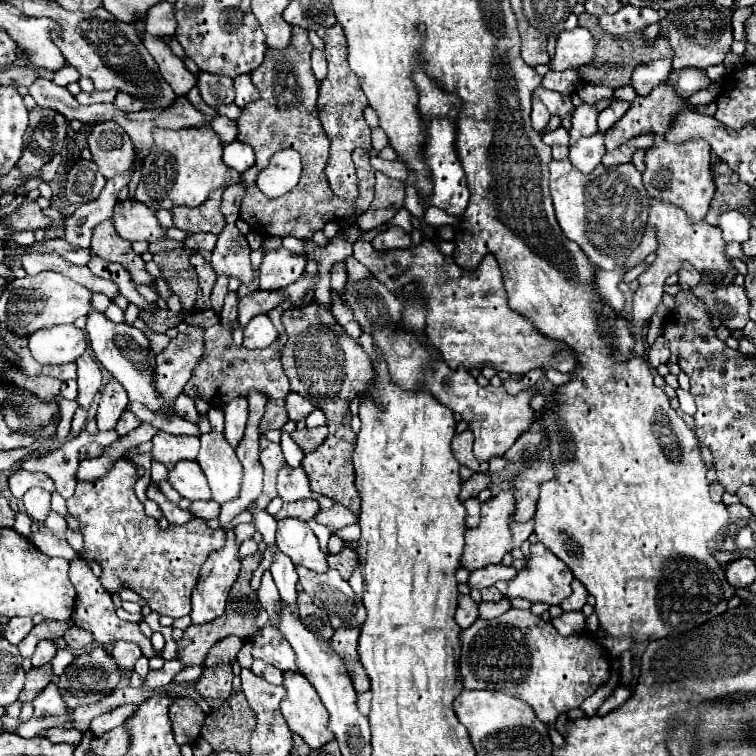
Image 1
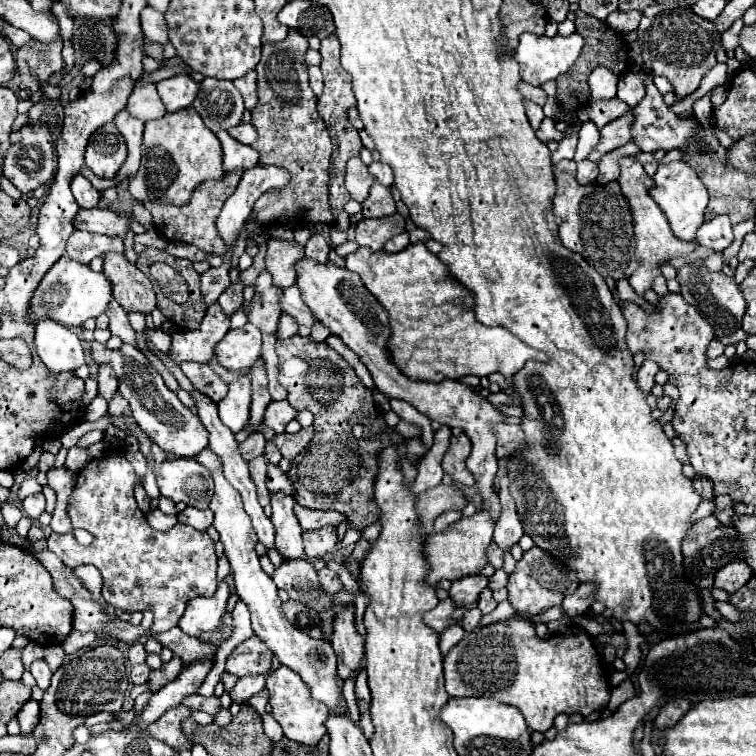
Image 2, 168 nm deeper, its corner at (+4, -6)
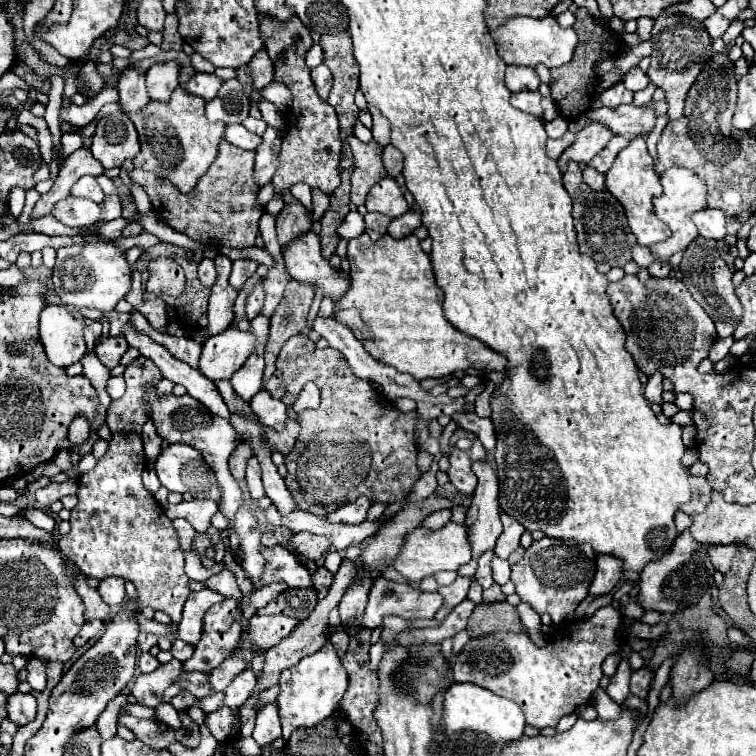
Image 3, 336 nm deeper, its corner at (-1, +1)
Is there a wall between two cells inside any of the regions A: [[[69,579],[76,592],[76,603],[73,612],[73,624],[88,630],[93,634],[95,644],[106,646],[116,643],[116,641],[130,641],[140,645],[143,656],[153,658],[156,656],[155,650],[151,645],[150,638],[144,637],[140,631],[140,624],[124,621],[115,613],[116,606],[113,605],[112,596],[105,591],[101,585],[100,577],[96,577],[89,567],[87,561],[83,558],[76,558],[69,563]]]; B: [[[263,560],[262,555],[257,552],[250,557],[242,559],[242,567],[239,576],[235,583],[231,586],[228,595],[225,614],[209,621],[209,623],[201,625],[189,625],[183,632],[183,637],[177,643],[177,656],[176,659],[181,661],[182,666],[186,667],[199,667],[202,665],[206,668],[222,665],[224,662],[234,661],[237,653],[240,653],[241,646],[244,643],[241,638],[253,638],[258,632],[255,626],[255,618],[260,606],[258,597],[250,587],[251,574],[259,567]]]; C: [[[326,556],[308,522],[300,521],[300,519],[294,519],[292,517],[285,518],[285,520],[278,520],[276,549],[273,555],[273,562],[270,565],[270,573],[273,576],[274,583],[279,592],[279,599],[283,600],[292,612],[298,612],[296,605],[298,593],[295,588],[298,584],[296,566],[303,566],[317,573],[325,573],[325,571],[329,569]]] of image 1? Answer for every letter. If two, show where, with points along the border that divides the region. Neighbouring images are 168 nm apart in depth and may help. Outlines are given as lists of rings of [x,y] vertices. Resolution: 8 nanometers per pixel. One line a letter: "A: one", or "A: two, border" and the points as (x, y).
A: one
B: two, border (240, 638), (236, 635), (221, 638), (206, 653), (202, 661), (203, 663)
C: two, border (276, 548), (287, 555), (296, 565)

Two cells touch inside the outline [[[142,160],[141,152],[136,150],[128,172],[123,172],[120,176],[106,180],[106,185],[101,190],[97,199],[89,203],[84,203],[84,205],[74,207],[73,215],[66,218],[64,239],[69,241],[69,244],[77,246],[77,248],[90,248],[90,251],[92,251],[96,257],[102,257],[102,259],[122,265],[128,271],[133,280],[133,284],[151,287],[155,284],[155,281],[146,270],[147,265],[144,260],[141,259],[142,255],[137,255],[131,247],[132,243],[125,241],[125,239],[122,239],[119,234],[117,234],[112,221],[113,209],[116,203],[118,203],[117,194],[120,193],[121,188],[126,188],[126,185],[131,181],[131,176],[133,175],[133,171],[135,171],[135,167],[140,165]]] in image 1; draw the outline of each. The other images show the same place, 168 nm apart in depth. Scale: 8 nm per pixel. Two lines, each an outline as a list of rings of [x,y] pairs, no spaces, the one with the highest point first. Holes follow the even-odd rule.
[[[136,150],[128,172],[106,180],[106,185],[97,199],[74,207],[73,215],[66,218],[65,225],[64,239],[69,241],[69,244],[81,249],[90,248],[95,227],[106,219],[112,218],[113,209],[118,203],[117,194],[120,193],[121,188],[126,188],[126,185],[131,181],[135,167],[140,165],[142,160],[141,152]]]
[[[112,218],[106,219],[95,227],[92,233],[90,251],[112,263],[122,265],[129,273],[133,284],[151,287],[153,277],[146,270],[146,263],[132,249],[132,243],[122,239],[113,225]]]

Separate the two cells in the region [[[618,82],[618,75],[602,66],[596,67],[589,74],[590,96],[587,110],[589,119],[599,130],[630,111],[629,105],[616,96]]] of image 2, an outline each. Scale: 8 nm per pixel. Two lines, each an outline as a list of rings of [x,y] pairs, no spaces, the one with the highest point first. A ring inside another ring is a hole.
[[[598,66],[589,74],[588,87],[590,96],[588,102],[601,102],[614,99],[618,88],[618,75],[609,71],[609,69]]]
[[[616,96],[614,99],[601,102],[588,102],[587,110],[589,119],[601,130],[607,123],[630,111],[630,107]]]

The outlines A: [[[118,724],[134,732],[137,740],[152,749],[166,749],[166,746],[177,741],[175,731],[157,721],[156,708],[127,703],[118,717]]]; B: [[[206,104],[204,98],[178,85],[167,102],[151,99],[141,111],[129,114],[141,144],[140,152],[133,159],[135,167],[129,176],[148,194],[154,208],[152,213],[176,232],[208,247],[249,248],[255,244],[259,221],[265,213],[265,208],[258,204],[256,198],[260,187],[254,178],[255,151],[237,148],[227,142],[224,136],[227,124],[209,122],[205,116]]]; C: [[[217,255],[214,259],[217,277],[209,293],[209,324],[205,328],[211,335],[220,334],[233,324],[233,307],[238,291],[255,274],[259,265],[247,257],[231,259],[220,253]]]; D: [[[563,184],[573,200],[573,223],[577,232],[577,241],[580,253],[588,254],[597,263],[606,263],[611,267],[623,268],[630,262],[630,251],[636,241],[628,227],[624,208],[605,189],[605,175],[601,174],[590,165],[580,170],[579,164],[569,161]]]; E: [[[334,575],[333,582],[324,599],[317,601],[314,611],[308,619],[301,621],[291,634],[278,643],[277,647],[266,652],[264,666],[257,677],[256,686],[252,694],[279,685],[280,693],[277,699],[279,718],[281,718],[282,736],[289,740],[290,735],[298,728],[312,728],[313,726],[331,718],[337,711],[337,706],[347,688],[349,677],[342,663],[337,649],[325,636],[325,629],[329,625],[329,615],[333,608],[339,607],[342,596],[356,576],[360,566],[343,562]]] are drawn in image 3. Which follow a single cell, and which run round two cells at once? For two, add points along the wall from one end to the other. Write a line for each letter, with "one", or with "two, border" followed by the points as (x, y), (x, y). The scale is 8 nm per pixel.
A: two, border (121, 713), (129, 712), (140, 718), (154, 719), (156, 721)
B: two, border (224, 136), (205, 173), (185, 193), (169, 179), (135, 167)
C: two, border (233, 259), (228, 280), (237, 291)
D: two, border (583, 170), (582, 180), (593, 191), (604, 189)
E: two, border (327, 641), (318, 649), (288, 667), (279, 676), (279, 684)

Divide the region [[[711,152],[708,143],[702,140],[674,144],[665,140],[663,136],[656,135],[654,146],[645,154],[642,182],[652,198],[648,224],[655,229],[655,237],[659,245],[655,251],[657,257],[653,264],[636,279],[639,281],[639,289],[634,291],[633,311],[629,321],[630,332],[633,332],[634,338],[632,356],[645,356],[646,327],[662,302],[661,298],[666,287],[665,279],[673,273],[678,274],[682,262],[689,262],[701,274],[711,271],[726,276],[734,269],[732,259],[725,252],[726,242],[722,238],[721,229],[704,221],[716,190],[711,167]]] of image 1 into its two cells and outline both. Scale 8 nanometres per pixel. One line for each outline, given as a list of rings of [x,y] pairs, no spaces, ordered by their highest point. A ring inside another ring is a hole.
[[[656,135],[654,146],[647,151],[644,159],[645,171],[642,174],[642,182],[645,190],[651,198],[680,207],[690,221],[704,220],[716,190],[711,152],[708,143],[702,140],[674,144],[665,140],[663,136]]]
[[[652,198],[650,203],[648,224],[655,229],[655,237],[657,237],[659,245],[655,251],[657,257],[655,257],[653,264],[647,267],[636,279],[639,281],[639,289],[634,291],[635,294],[632,299],[633,311],[629,324],[630,332],[633,332],[634,349],[632,349],[631,355],[638,357],[645,356],[646,354],[647,345],[644,333],[649,320],[651,320],[651,317],[656,312],[655,310],[662,302],[661,298],[666,287],[665,279],[673,275],[673,273],[678,274],[682,262],[689,262],[701,274],[711,271],[720,272],[726,276],[734,269],[732,259],[725,252],[726,242],[722,238],[719,227],[709,225],[704,220],[692,222],[680,207],[655,198]]]

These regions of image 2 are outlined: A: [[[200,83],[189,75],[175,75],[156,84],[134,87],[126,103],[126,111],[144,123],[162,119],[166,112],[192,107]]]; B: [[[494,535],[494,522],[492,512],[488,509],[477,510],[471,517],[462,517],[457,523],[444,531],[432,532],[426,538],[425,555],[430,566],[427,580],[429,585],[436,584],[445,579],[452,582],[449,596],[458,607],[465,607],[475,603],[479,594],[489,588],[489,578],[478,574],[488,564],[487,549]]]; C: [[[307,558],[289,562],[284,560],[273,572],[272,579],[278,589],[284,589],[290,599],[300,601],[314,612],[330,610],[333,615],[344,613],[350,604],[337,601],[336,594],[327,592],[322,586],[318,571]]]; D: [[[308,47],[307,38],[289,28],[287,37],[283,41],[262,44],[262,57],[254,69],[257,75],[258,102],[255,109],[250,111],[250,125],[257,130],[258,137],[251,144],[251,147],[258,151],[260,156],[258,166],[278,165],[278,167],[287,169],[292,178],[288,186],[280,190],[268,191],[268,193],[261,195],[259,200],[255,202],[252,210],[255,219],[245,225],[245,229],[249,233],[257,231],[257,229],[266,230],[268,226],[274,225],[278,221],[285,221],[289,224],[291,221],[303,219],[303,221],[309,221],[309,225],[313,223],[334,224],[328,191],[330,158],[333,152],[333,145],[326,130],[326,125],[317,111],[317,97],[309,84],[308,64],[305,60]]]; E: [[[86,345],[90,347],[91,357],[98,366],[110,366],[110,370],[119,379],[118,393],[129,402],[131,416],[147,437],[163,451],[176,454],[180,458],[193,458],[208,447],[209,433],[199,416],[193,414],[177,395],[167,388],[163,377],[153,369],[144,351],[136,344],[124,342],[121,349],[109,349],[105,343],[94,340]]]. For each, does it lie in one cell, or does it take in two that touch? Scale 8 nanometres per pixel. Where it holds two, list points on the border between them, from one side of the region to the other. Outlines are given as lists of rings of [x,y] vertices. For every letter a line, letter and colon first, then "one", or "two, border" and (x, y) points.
A: two, border (156, 84), (156, 91), (166, 111)
B: two, border (478, 574), (466, 575), (451, 581)
C: one
D: one
E: one

